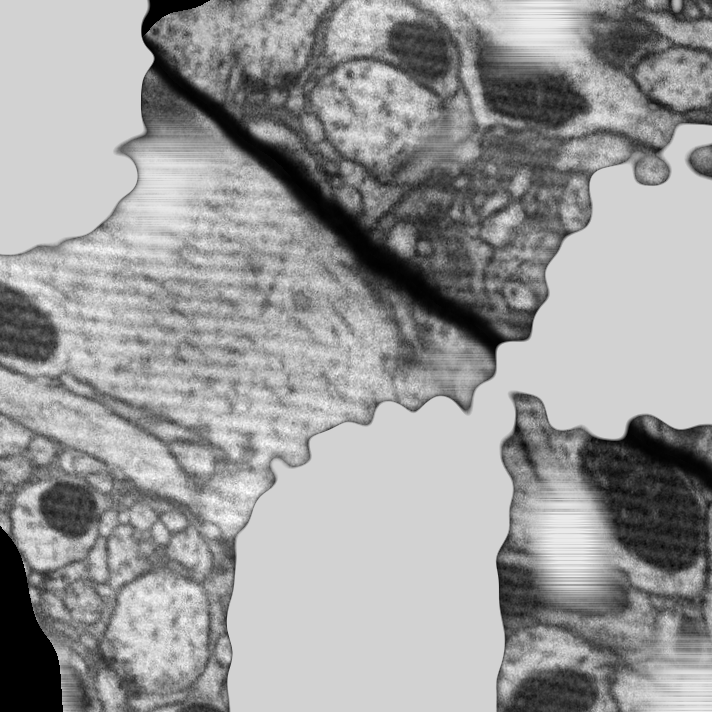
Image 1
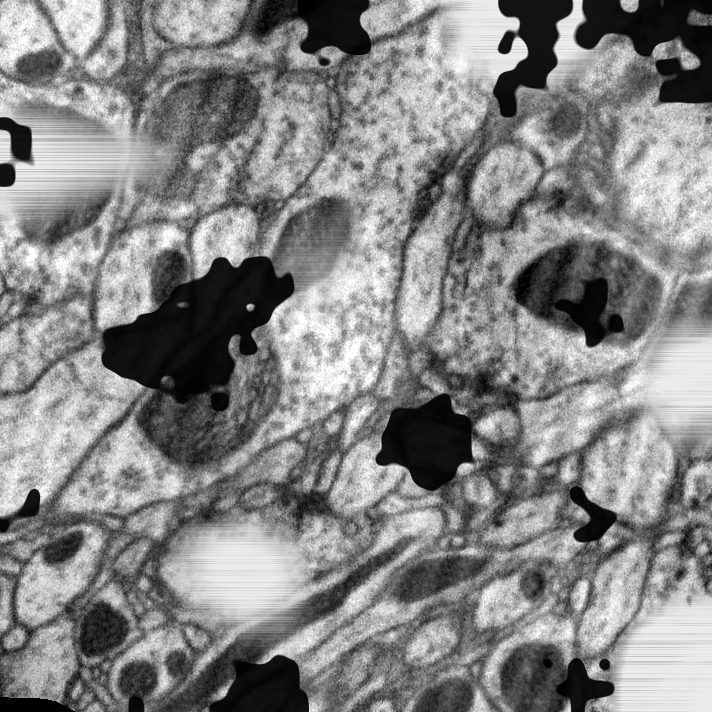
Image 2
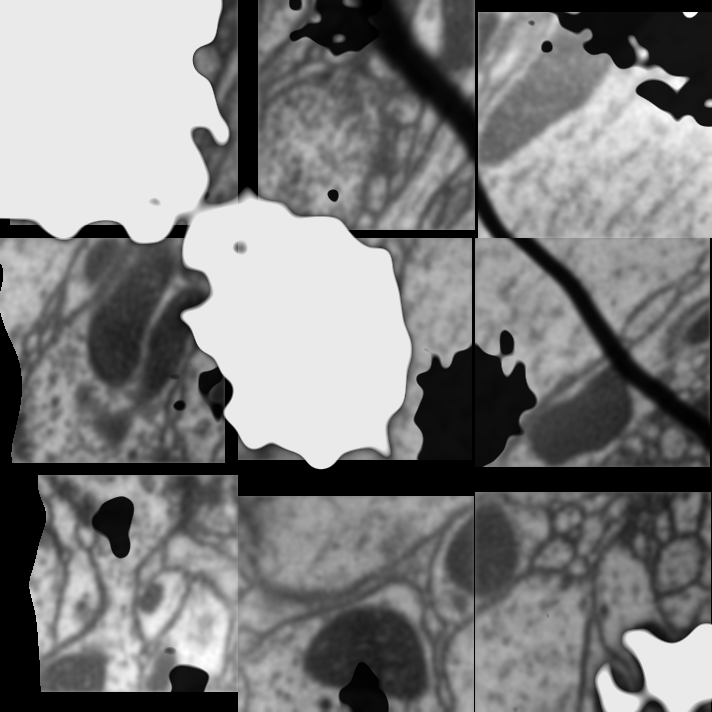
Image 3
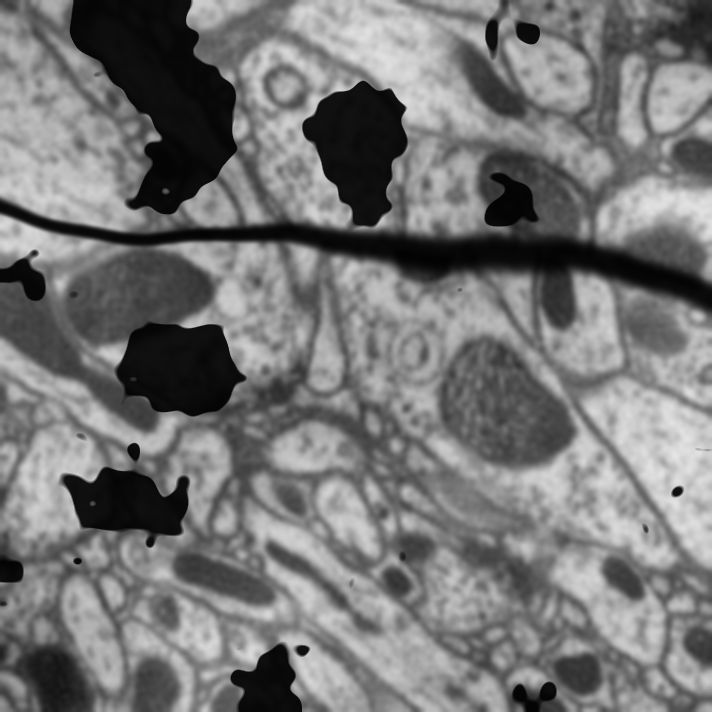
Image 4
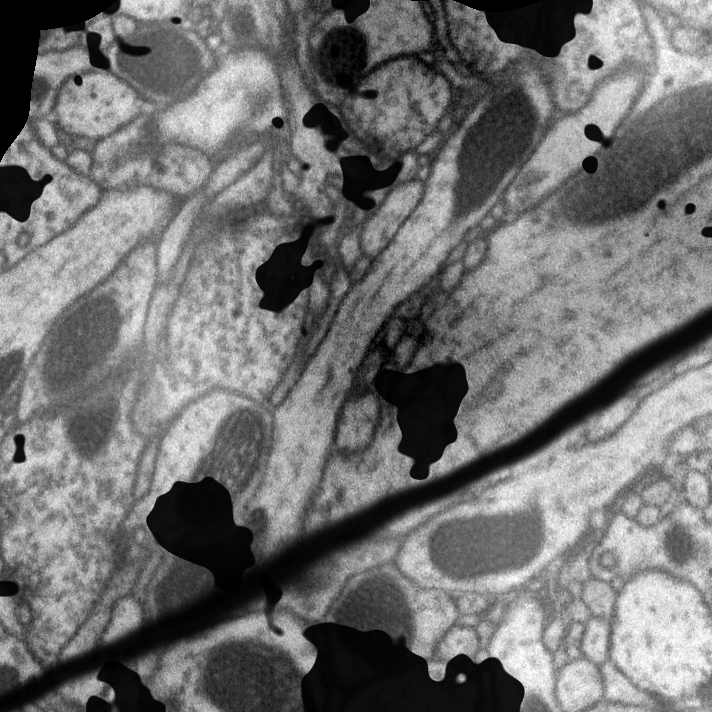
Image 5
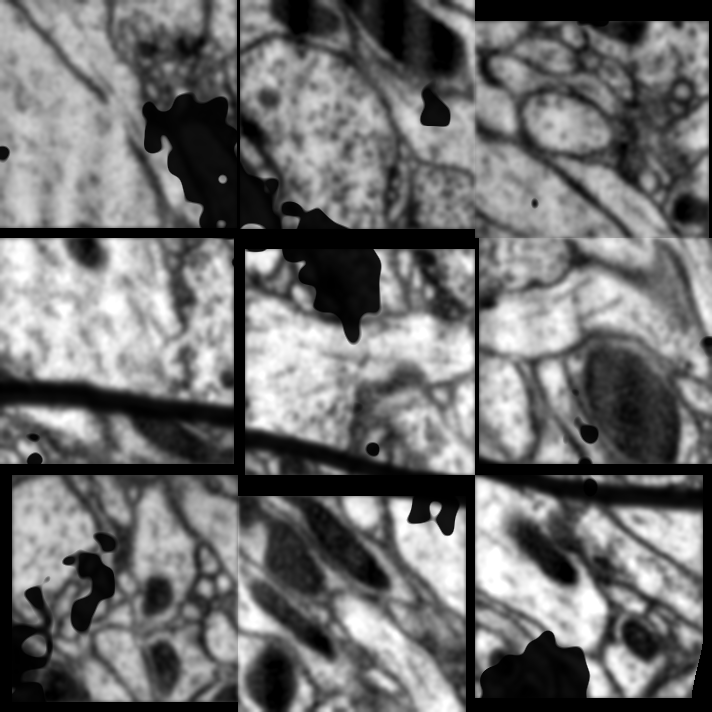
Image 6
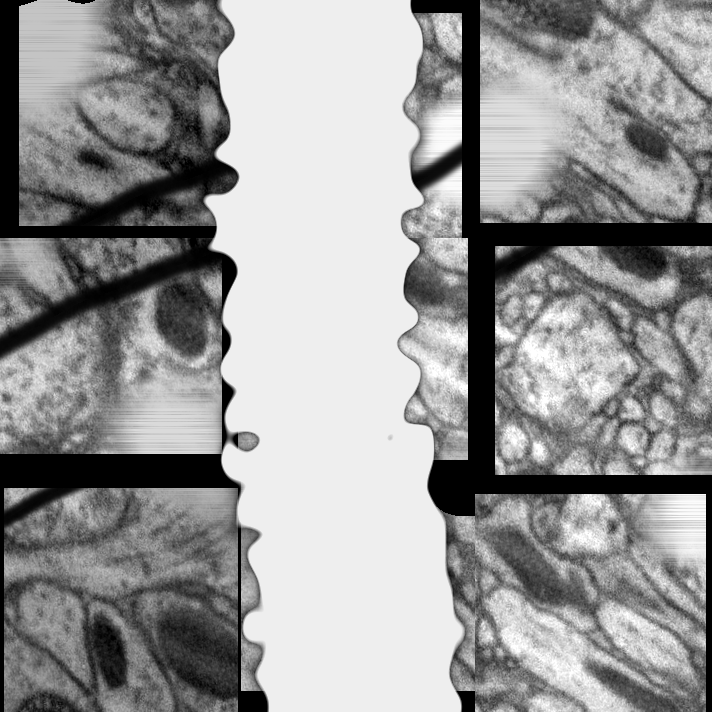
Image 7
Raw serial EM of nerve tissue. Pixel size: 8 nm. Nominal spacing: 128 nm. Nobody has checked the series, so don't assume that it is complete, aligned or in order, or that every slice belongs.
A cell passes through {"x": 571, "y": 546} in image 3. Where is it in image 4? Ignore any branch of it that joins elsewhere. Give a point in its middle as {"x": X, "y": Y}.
{"x": 246, "y": 646}

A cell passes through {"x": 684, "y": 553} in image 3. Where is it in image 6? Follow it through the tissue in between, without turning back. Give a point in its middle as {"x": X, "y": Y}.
{"x": 121, "y": 649}

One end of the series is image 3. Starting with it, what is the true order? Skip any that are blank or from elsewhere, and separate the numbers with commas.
3, 5, 1, 6, 7, 4, 2

